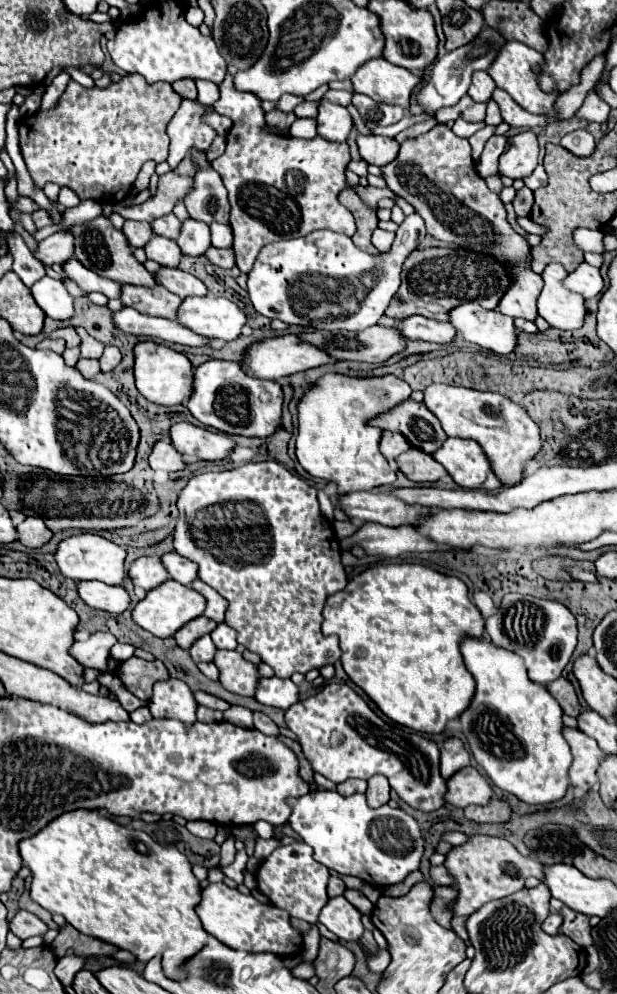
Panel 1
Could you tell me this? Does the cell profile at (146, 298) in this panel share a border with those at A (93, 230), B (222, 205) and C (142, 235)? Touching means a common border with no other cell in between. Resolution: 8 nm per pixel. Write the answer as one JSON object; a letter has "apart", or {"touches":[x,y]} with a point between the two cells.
{"A":{"touches":[139,285]},"B":"apart","C":"apart"}

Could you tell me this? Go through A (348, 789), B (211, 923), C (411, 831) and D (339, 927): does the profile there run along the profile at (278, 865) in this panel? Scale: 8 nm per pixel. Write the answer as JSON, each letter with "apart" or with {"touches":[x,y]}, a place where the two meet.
{"A":"apart","B":{"touches":[281,907]},"C":{"touches":[313,856]},"D":{"touches":[321,909]}}

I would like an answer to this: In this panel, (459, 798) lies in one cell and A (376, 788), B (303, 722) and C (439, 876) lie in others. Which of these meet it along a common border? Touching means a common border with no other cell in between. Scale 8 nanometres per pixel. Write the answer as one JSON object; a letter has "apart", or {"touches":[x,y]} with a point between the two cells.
{"A":"apart","B":{"touches":[446,792]},"C":"apart"}

